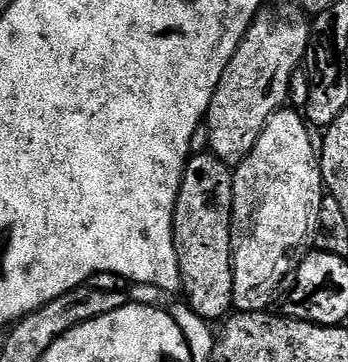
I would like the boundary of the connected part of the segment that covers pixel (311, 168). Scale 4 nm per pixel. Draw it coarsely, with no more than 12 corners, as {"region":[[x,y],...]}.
{"region":[[277,110],[233,171],[235,311],[261,311],[320,234],[311,127]]}

